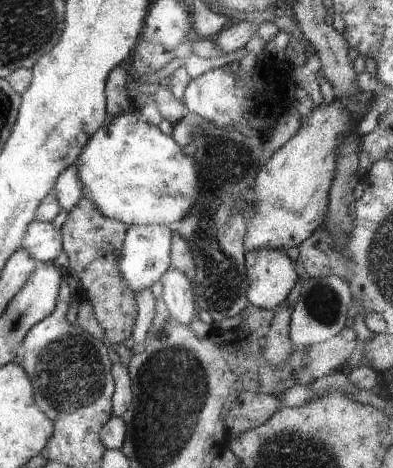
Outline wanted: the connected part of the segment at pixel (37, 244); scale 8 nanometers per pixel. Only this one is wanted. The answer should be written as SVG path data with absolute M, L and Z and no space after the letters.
M34 220L23 237L23 248L39 263L53 262L63 251L61 230L52 222Z

